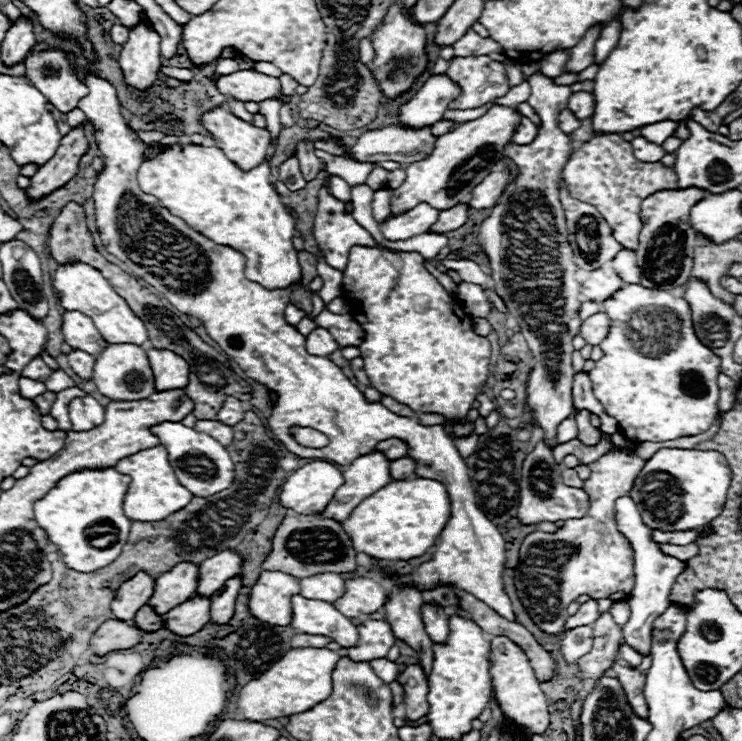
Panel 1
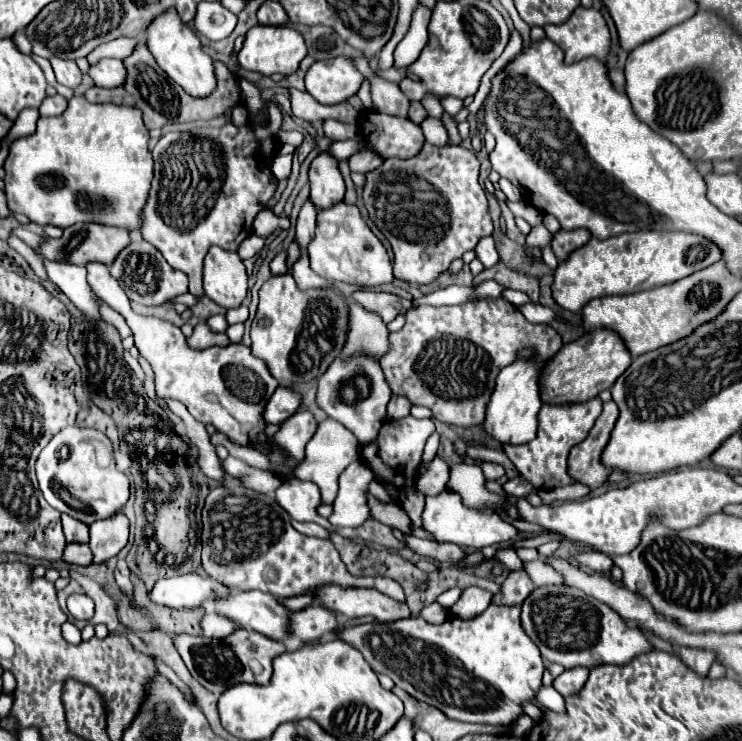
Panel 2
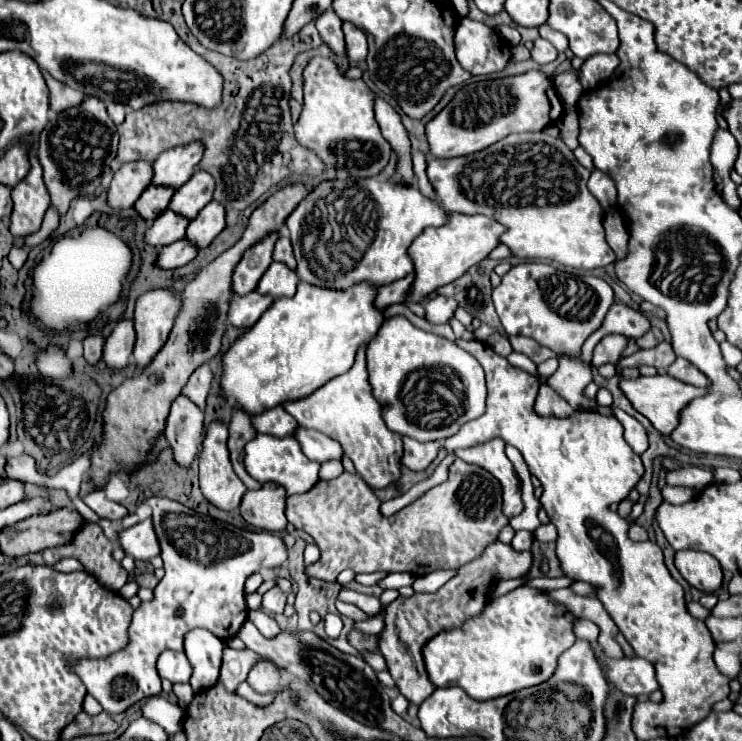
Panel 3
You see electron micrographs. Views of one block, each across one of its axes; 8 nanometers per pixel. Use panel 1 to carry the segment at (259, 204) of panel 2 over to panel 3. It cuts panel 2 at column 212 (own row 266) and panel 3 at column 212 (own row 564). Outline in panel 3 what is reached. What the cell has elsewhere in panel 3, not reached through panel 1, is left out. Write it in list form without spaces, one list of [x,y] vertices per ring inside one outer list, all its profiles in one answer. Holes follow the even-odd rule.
[[[212,420],[208,430],[206,430],[206,436],[204,436],[204,444],[202,444],[204,448],[200,452],[198,468],[200,468],[200,490],[202,490],[204,498],[212,506],[230,512],[230,510],[236,510],[240,506],[240,500],[246,494],[246,488],[244,488],[242,480],[232,470],[226,440],[228,440],[228,424],[224,424],[220,420]]]

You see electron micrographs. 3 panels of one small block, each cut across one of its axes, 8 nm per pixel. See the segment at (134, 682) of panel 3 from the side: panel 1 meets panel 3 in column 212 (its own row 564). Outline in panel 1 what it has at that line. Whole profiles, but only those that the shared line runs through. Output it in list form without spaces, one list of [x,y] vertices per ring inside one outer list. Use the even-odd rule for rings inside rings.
[[[616,432],[610,440],[620,446],[606,452],[590,464],[590,478],[584,480],[584,490],[592,498],[592,506],[584,518],[566,520],[556,532],[532,532],[520,546],[520,562],[514,570],[514,584],[518,598],[528,610],[530,618],[540,630],[558,634],[564,628],[568,614],[564,610],[580,594],[592,598],[610,598],[614,602],[628,598],[634,588],[634,556],[632,546],[616,528],[614,502],[632,490],[636,474],[640,474],[644,460],[638,458],[636,448],[630,448]]]

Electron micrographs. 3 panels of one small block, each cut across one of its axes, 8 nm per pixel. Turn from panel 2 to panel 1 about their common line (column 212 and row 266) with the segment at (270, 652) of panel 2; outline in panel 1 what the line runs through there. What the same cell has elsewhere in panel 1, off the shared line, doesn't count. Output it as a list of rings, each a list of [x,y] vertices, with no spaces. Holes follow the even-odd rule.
[[[664,190],[648,196],[642,202],[640,220],[642,220],[642,232],[640,232],[640,244],[636,250],[638,266],[640,266],[640,286],[654,288],[654,290],[674,290],[692,274],[694,268],[694,248],[696,248],[696,234],[690,226],[690,210],[706,198],[706,190]]]

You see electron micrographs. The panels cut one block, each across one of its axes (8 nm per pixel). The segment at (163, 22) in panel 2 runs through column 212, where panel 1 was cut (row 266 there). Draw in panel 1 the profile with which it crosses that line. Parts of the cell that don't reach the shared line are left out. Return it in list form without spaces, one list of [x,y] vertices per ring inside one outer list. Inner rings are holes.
[[[72,264],[72,266],[60,266],[54,274],[54,288],[60,298],[62,308],[66,310],[80,310],[88,314],[94,322],[96,328],[100,330],[102,338],[110,342],[132,342],[136,346],[142,346],[148,342],[148,330],[144,322],[130,310],[130,306],[120,298],[114,288],[108,284],[106,278],[98,270],[92,270],[92,266],[84,264]]]

